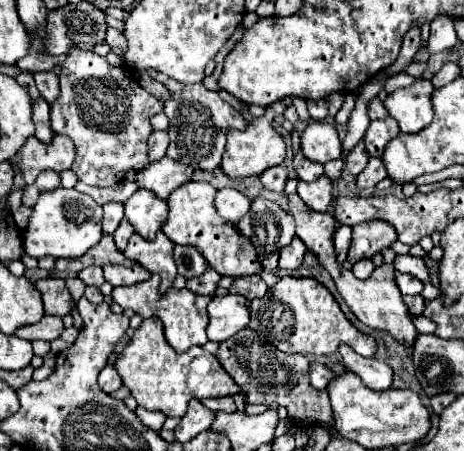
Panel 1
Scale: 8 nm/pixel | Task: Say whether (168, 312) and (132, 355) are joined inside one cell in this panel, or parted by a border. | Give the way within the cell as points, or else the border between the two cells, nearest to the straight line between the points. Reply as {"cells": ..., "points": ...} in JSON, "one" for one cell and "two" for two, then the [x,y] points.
{"cells":"two","points":[[144,319],[159,317],[161,322],[163,322],[164,333],[167,334],[170,345],[178,353],[186,352],[191,346],[203,347]]}

